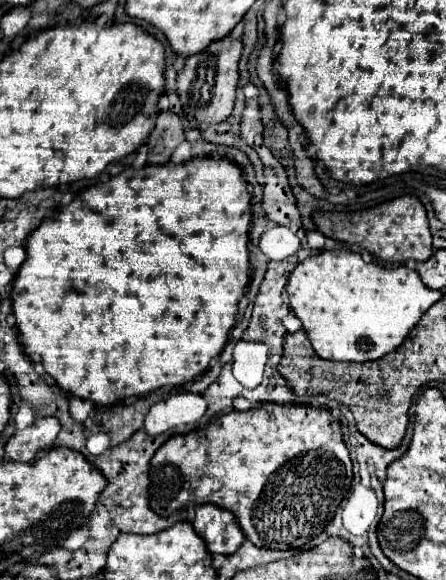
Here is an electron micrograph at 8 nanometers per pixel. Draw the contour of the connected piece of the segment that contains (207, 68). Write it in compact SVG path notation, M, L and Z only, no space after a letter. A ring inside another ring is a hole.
M231 36L207 46L203 52L187 58L185 68L177 76L177 96L181 102L183 116L189 118L191 128L207 128L209 124L217 124L227 120L233 110L235 90L237 90L237 64L241 58L243 44L239 40L231 40Z

